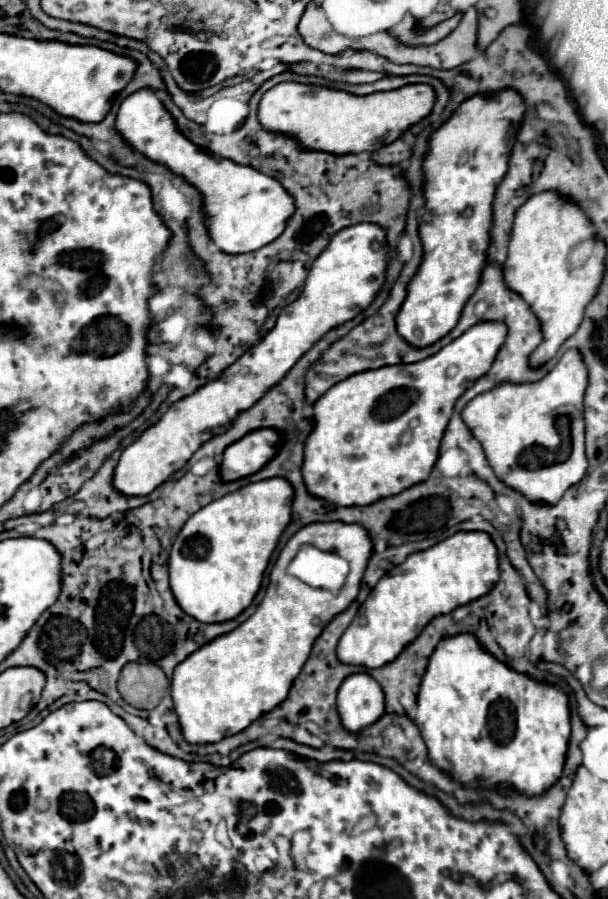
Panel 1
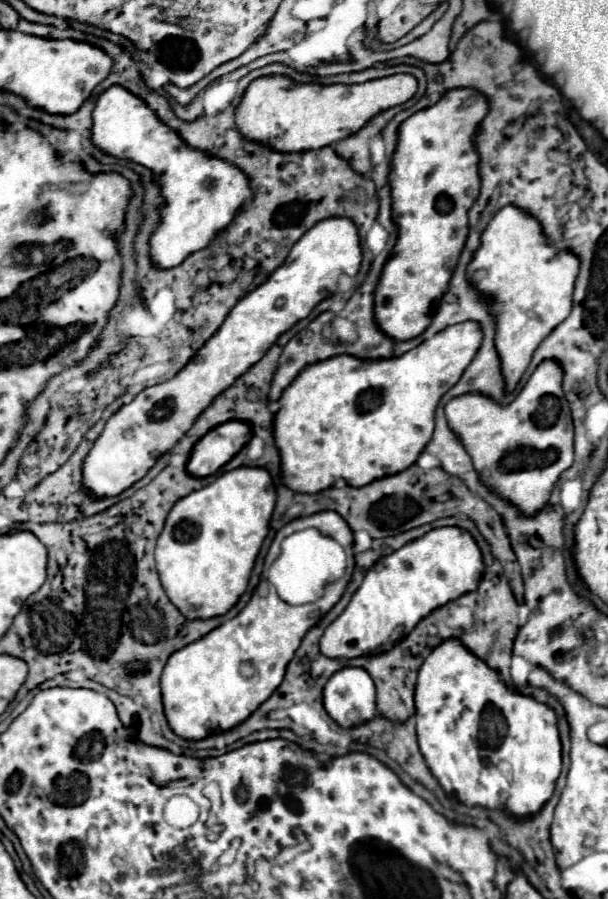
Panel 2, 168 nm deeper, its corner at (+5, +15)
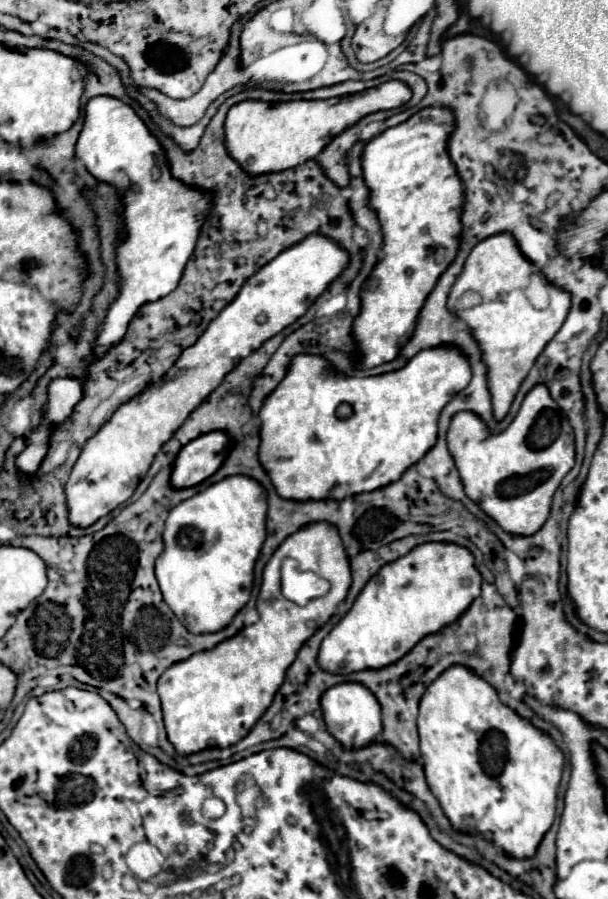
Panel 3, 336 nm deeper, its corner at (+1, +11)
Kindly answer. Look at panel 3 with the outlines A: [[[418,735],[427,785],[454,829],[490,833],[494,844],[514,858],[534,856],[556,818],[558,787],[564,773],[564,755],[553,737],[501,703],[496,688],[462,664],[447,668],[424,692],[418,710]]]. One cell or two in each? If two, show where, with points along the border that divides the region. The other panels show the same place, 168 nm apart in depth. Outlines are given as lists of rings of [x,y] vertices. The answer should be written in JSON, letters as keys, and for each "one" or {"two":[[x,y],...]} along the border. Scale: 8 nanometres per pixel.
{"A":"one"}

